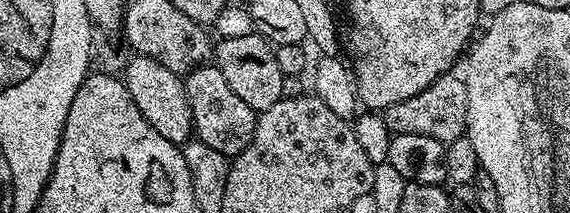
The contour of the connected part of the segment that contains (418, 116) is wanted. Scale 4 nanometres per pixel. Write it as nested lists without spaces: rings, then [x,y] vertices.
[[[455,71],[441,75],[429,87],[425,87],[425,91],[417,91],[417,95],[401,99],[401,103],[393,103],[381,113],[392,134],[429,135],[429,139],[444,143],[455,141],[466,134],[468,115],[469,93],[462,76]]]

